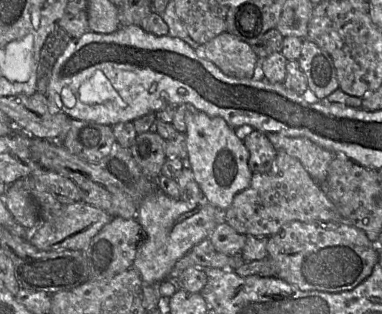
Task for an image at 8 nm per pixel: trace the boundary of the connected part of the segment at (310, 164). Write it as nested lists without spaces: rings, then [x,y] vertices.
[[[267,133],[266,137],[276,150],[284,150],[296,158],[315,181],[326,181],[329,165],[336,153],[305,137],[289,137],[278,133]]]

